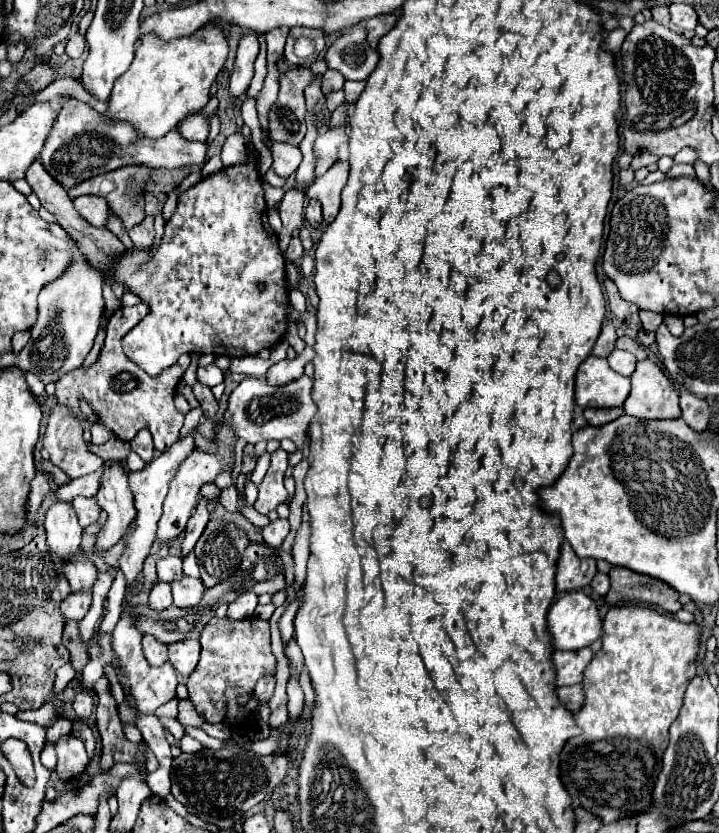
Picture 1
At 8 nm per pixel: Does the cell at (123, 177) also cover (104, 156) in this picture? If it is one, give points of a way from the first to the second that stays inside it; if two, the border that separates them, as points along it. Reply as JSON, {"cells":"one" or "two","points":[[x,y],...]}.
{"cells":"two","points":[[67,191],[90,178],[106,174],[106,172],[111,172],[121,167],[146,165],[152,169]]}

